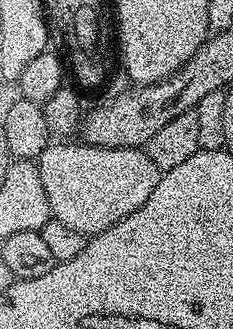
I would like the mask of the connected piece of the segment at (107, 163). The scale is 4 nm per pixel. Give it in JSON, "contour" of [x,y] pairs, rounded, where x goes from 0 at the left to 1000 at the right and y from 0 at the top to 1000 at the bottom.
{"contour":[[[219,432],[163,474],[176,553],[210,602],[219,650],[378,723],[519,675],[657,590],[691,514],[601,450],[416,450],[369,432]]]}

